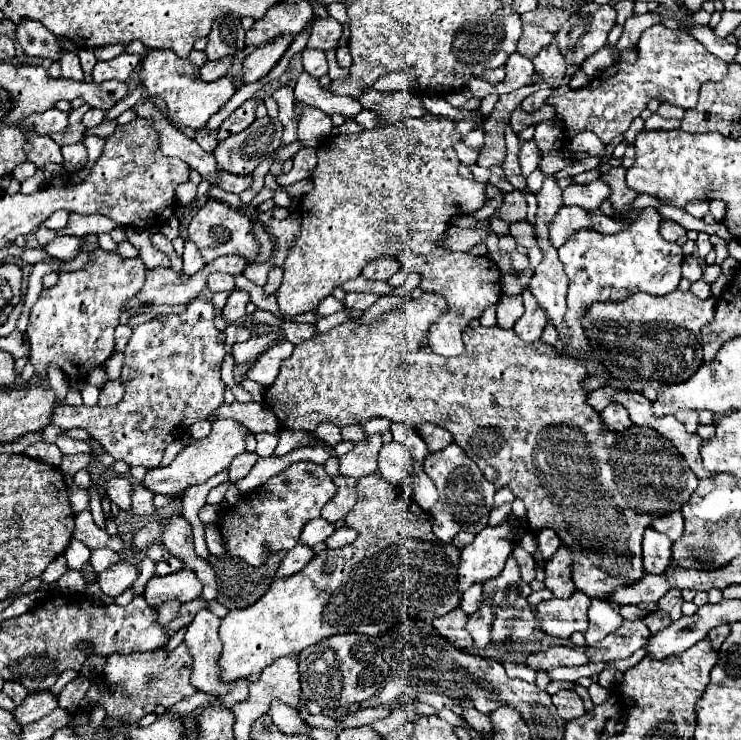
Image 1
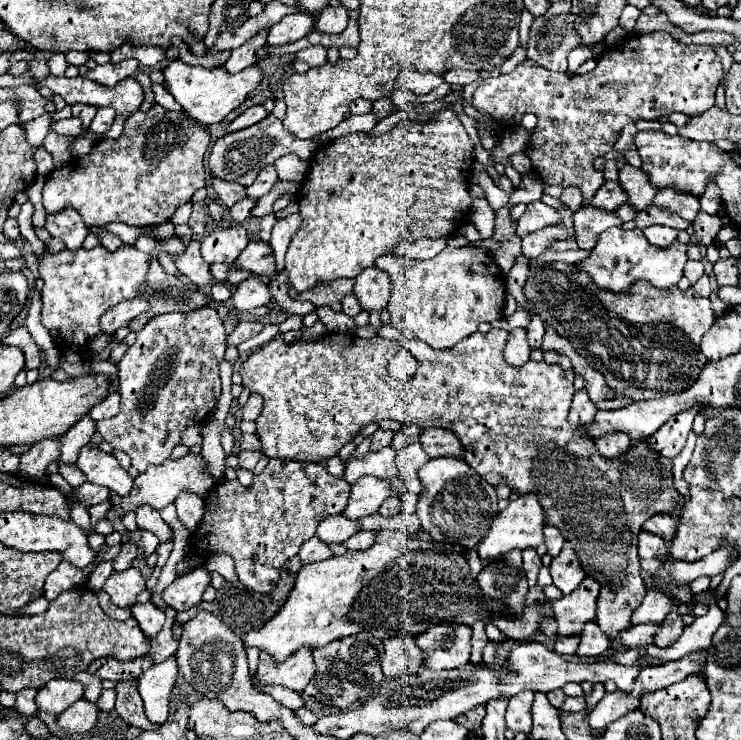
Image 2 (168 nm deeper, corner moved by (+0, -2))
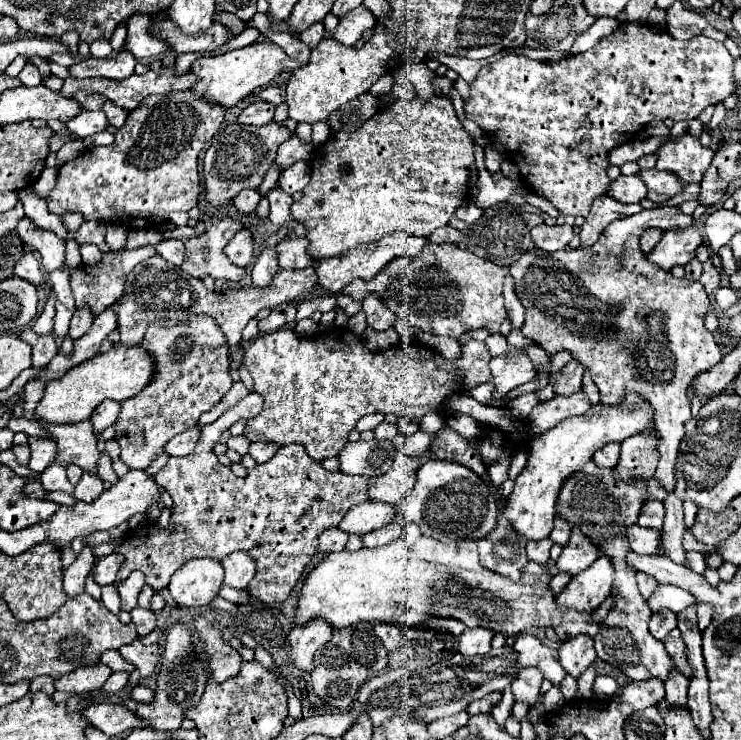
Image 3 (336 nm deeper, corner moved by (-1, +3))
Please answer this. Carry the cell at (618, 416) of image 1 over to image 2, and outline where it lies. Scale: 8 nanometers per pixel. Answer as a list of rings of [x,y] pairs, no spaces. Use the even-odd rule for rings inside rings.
[[[611,432],[611,434],[603,434],[595,440],[595,446],[599,450],[601,456],[605,458],[615,458],[621,452],[625,452],[631,444],[631,436],[625,432]]]

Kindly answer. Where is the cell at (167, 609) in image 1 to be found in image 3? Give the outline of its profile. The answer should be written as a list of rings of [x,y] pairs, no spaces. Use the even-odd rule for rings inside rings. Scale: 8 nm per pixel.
[[[136,607],[130,615],[132,615],[132,621],[134,621],[140,637],[142,635],[148,635],[150,631],[154,631],[154,627],[156,627],[156,615],[152,611],[142,609],[142,607]]]

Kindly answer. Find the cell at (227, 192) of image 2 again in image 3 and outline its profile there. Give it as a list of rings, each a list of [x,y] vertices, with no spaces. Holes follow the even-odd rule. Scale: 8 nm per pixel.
[[[246,189],[246,191],[242,191],[242,193],[238,195],[238,199],[234,199],[234,207],[236,207],[240,213],[244,213],[244,215],[254,217],[260,199],[262,199],[262,197],[260,197],[258,191],[254,191],[254,189]]]

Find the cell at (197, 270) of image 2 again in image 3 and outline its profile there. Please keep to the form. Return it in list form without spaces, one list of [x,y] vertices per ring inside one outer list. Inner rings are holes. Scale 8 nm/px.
[[[162,239],[158,245],[154,245],[156,249],[156,255],[160,255],[162,259],[174,263],[174,265],[180,265],[184,261],[184,243],[182,241],[176,241],[176,239]]]

